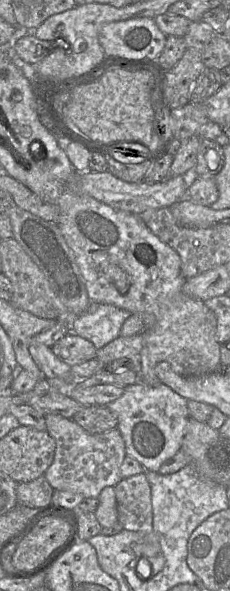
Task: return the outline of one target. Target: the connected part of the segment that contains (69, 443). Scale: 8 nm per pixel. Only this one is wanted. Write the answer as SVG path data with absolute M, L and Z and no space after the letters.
M57 414L45 416L48 433L55 440L56 448L52 464L44 477L54 490L78 493L84 498L98 498L107 486L115 486L122 478L120 467L126 456L125 442L115 428L100 434L90 434L72 419Z

